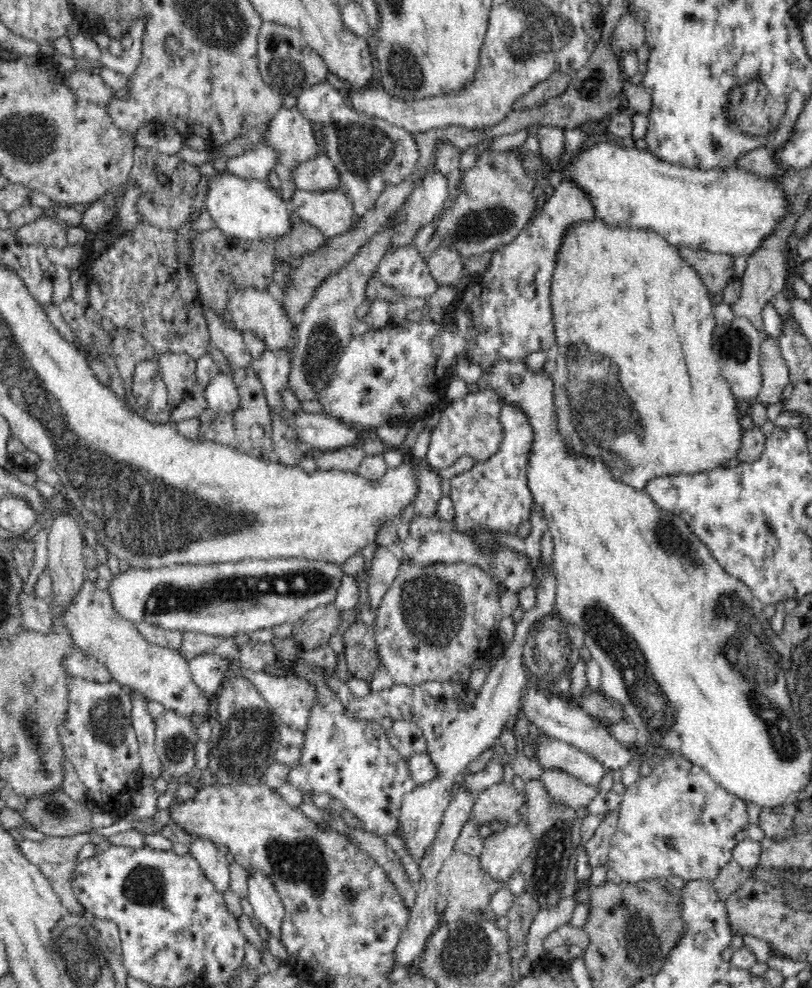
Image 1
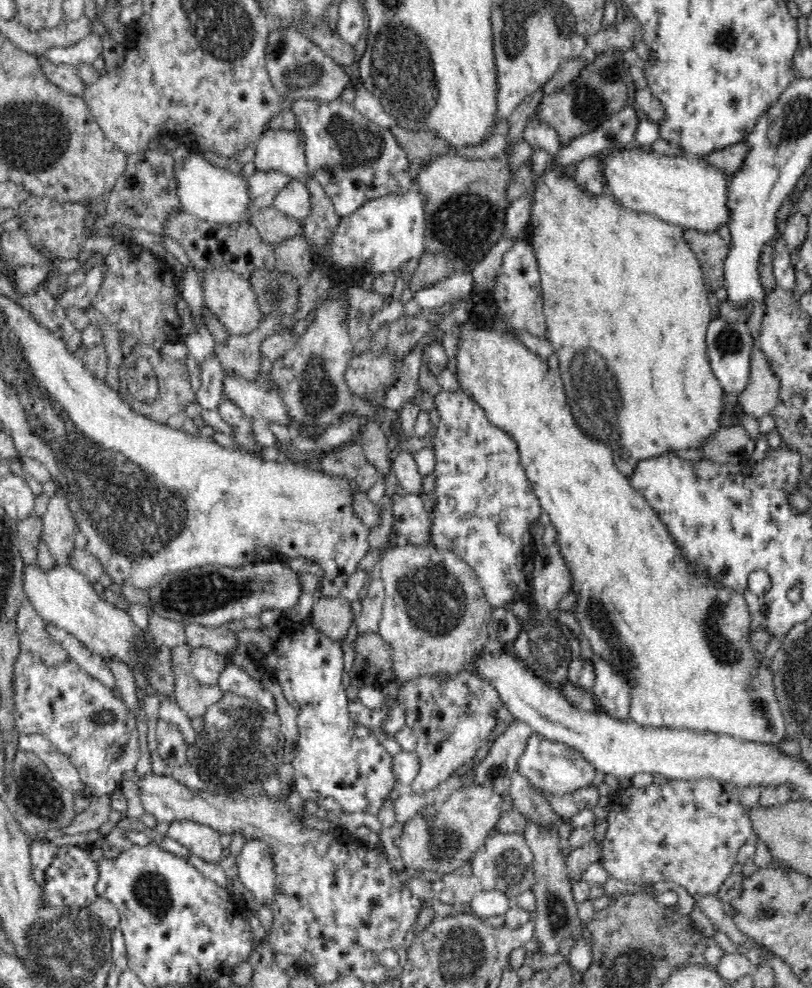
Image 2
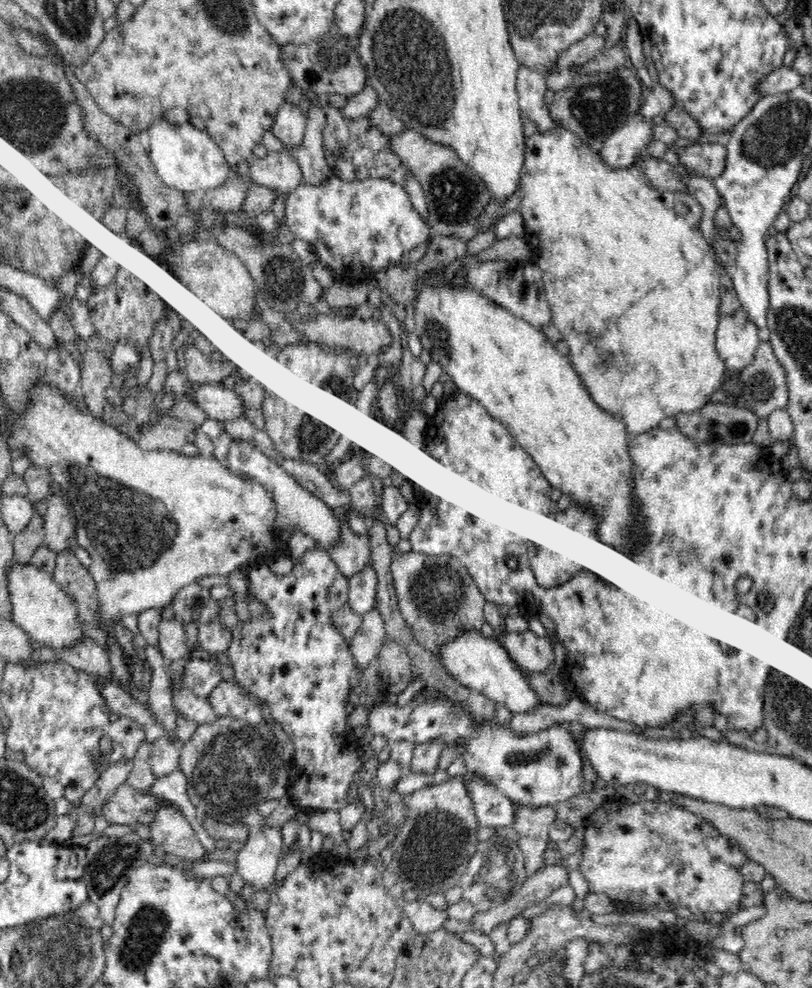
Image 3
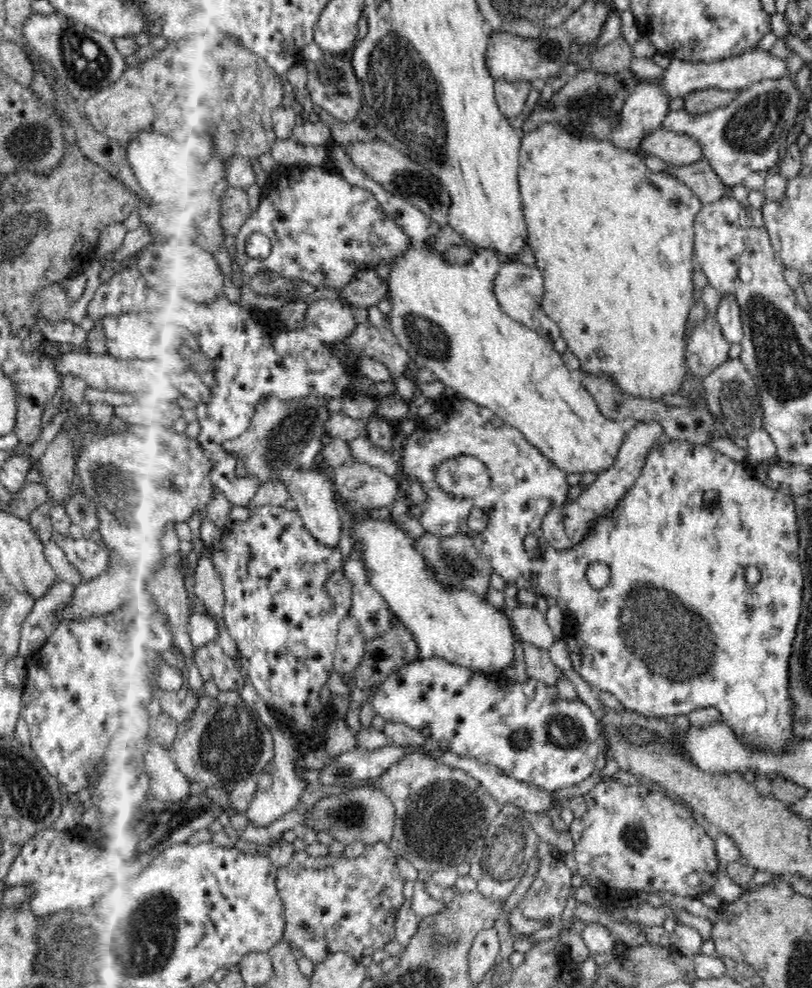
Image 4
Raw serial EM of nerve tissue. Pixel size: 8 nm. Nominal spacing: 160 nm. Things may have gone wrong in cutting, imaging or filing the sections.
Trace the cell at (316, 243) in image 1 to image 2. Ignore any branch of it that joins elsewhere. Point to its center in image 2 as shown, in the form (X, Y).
(273, 226)

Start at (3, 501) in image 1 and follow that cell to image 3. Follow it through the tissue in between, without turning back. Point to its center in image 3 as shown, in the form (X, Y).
(17, 512)

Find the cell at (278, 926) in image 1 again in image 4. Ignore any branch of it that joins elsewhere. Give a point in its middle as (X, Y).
(287, 788)

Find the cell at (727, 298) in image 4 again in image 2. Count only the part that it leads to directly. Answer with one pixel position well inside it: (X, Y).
(786, 140)

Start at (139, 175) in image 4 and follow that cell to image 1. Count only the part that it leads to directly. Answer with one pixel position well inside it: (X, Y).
(248, 209)

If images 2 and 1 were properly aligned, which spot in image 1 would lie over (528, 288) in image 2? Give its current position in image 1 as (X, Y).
(528, 288)

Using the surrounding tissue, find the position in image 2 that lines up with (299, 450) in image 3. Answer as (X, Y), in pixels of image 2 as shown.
(296, 438)

